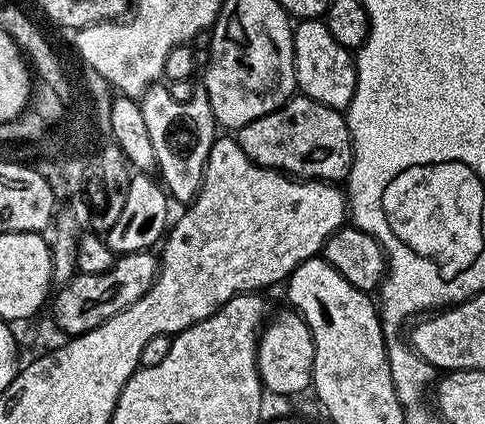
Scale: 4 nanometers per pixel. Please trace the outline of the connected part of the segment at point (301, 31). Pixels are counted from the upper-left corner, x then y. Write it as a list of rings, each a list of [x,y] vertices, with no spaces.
[[[302,19],[293,30],[293,61],[300,95],[323,106],[348,109],[357,89],[357,65],[350,49],[340,45],[324,19]]]

